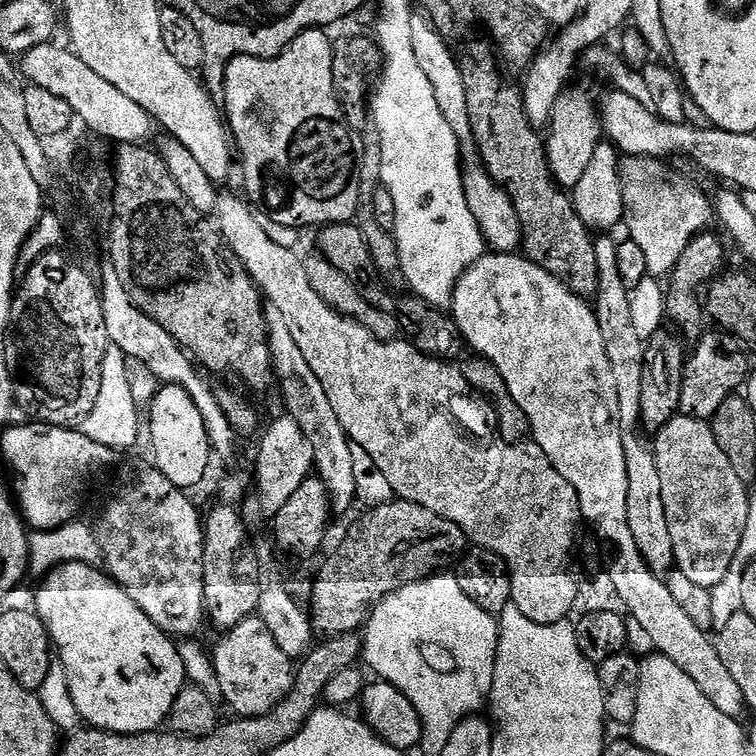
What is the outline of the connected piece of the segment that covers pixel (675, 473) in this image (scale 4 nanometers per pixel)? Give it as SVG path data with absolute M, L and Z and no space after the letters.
M678 414L655 433L653 448L658 474L661 475L663 506L670 527L670 538L673 539L676 570L698 586L712 590L714 586L723 584L737 556L749 517L749 487L735 473L730 458L719 449L711 425L705 420Z

